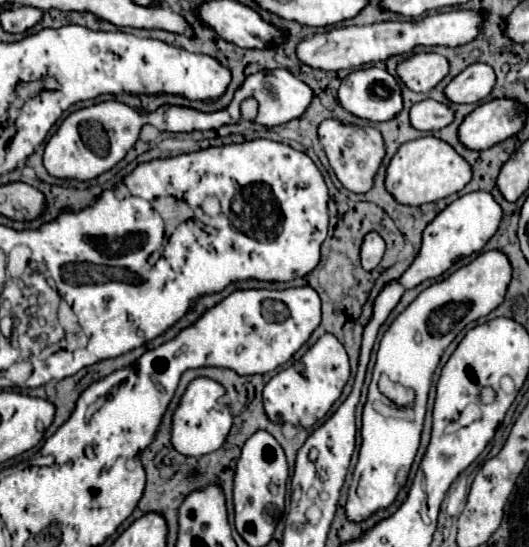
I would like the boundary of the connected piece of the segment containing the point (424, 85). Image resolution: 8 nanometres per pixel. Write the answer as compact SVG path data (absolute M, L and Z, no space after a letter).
M418 52L398 66L400 80L414 92L428 92L450 72L444 56L434 52Z

